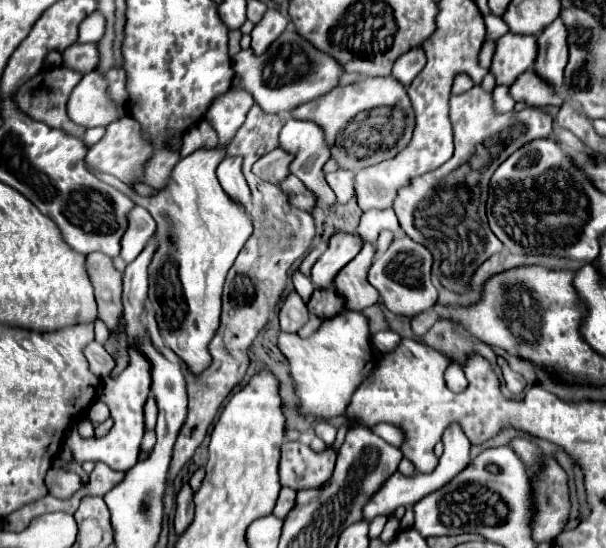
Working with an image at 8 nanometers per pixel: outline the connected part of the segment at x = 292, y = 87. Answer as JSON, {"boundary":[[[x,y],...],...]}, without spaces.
{"boundary":[[[290,26],[282,32],[278,40],[274,40],[264,54],[254,54],[252,48],[240,50],[232,56],[232,68],[236,76],[242,78],[242,86],[250,92],[256,104],[270,114],[286,114],[296,106],[322,96],[338,86],[338,78],[342,68],[332,60],[332,56],[324,56],[308,44],[302,36],[298,36]]]}

